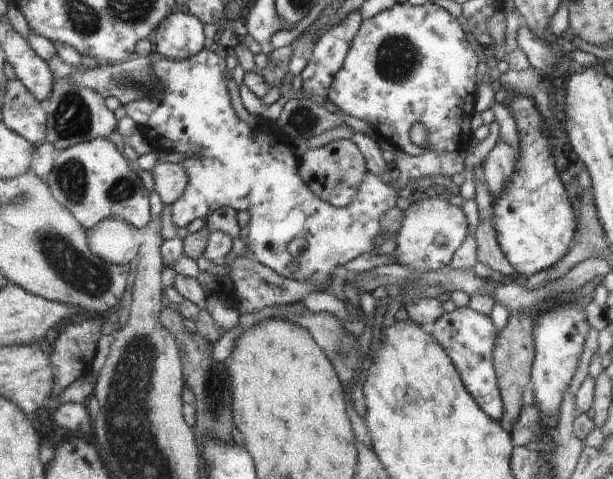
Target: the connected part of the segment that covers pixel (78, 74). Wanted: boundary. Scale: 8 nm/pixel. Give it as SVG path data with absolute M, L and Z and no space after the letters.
M58 54L48 62L48 68L52 74L52 88L56 86L56 82L72 82L78 88L88 88L94 90L96 94L107 97L117 98L122 104L136 102L142 98L160 98L164 94L164 86L160 82L160 78L154 78L152 74L152 66L154 62L149 57L133 55L131 59L125 62L108 62L99 64L94 68L88 68L83 64L73 66L62 60Z

